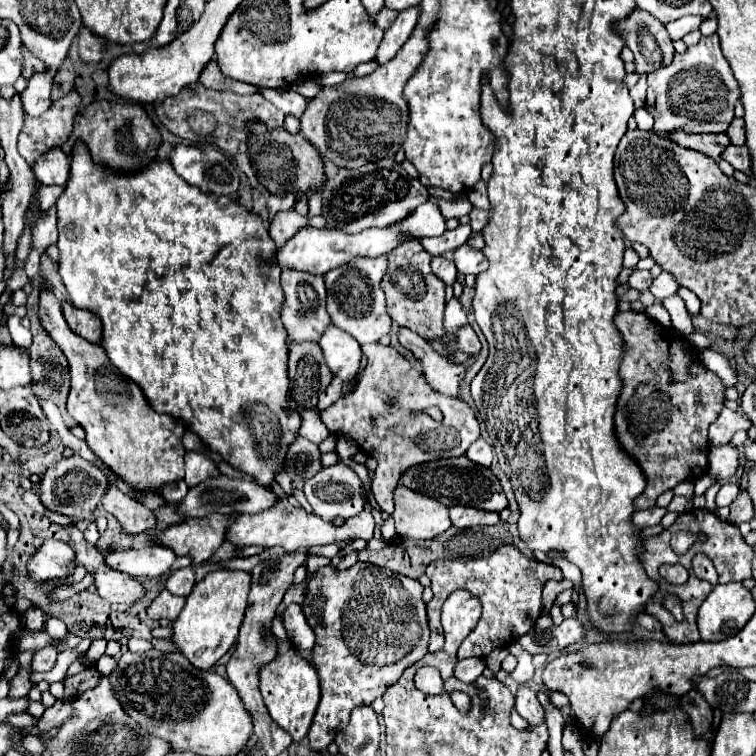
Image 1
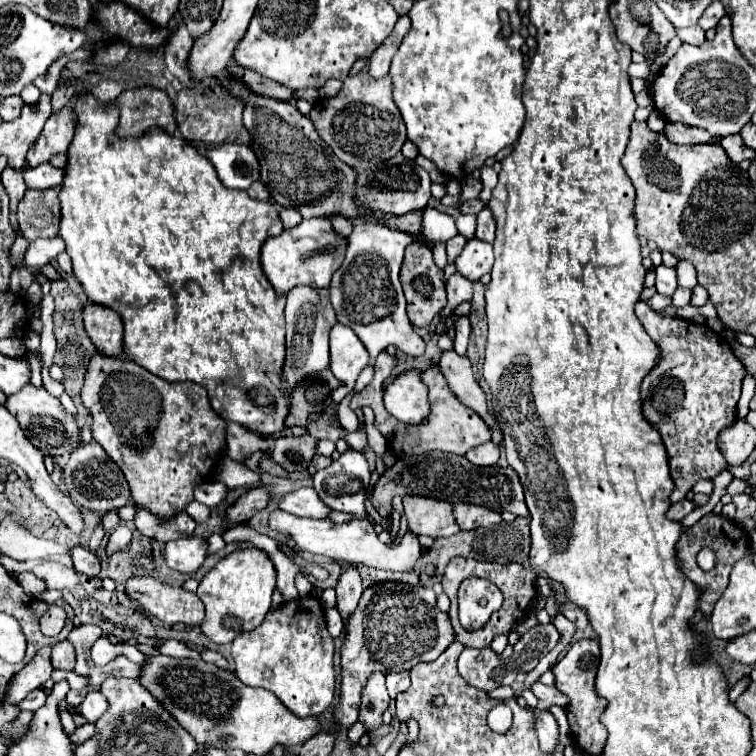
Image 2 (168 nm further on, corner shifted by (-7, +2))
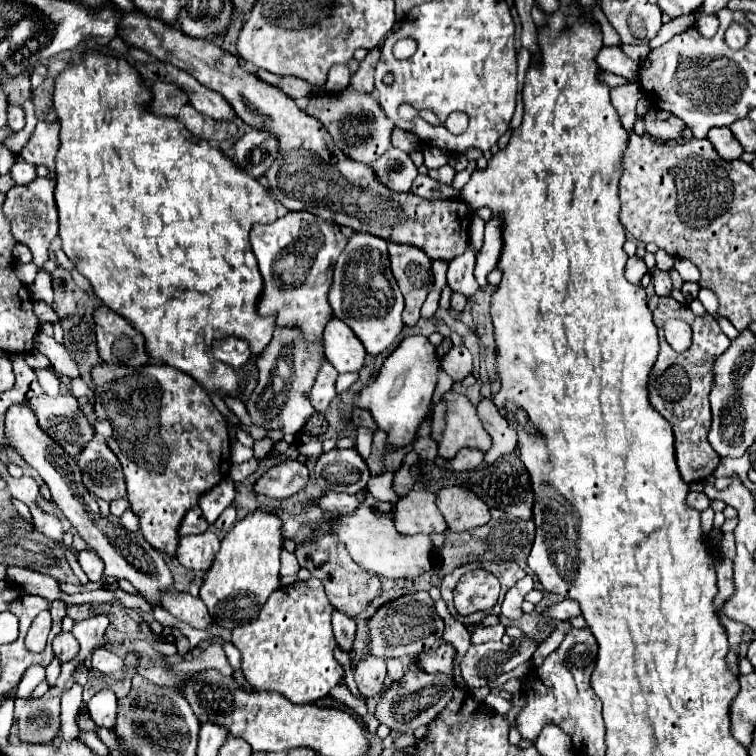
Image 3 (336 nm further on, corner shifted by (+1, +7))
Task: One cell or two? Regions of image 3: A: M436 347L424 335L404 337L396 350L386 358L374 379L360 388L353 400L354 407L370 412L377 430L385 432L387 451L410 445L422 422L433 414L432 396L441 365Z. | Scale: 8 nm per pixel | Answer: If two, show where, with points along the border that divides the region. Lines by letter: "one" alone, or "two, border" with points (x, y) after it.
A: one

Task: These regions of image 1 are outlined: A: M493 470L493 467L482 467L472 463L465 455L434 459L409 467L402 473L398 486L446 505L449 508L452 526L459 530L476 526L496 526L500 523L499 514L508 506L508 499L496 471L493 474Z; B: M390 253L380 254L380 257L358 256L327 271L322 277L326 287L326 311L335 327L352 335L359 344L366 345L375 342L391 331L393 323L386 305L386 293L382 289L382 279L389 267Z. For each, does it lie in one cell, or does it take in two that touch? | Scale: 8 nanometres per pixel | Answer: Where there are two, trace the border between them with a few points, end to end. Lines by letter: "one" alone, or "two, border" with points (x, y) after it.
A: two, border (449, 508), (460, 504), (499, 513)
B: one

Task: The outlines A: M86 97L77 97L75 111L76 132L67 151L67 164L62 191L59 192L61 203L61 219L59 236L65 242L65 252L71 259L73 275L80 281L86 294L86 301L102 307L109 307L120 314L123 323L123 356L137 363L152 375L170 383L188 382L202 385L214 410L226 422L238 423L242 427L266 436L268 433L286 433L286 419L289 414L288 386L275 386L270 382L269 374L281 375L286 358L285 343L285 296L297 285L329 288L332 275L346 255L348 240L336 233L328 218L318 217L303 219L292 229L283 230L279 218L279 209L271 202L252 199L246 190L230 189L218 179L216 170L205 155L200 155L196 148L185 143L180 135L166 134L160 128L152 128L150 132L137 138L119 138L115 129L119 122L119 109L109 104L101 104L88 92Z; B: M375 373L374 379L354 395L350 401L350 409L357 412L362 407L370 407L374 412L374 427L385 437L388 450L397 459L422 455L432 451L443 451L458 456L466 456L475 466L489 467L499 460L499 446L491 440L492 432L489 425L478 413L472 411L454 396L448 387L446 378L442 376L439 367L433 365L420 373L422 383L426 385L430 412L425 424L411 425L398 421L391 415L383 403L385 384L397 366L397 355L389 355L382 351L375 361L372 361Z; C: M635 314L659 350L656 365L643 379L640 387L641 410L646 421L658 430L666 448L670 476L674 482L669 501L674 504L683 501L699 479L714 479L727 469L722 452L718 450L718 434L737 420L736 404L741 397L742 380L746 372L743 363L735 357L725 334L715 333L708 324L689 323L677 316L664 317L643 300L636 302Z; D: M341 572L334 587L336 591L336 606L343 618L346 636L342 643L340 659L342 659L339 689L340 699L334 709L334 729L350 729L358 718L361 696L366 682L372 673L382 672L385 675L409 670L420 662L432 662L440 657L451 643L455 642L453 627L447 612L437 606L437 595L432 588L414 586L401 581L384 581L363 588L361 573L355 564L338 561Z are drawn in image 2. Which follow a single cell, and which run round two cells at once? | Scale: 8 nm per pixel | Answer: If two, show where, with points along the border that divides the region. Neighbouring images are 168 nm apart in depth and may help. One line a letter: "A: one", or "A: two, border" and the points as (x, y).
A: two, border (283, 230), (271, 236), (261, 246), (260, 264), (271, 286), (284, 296)
B: two, border (491, 440), (472, 447), (464, 455)
C: one
D: two, border (364, 589), (353, 611), (343, 618)

